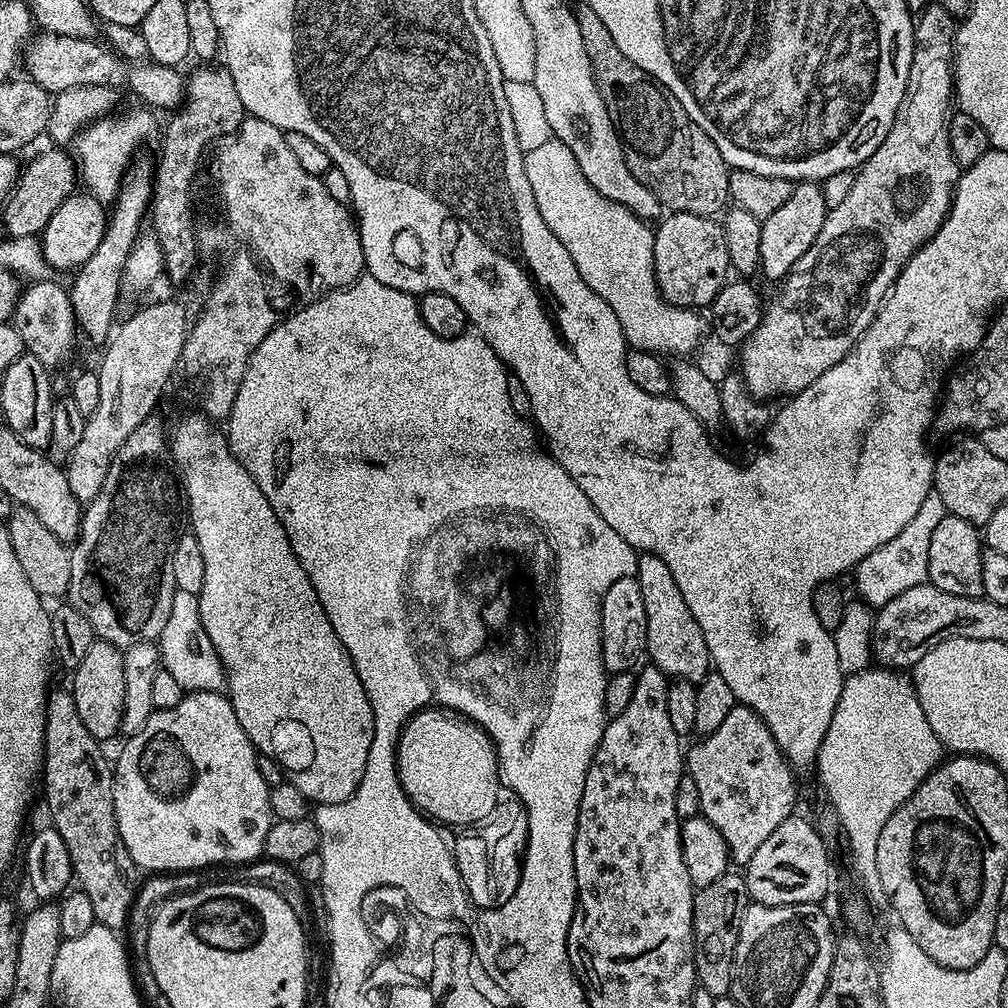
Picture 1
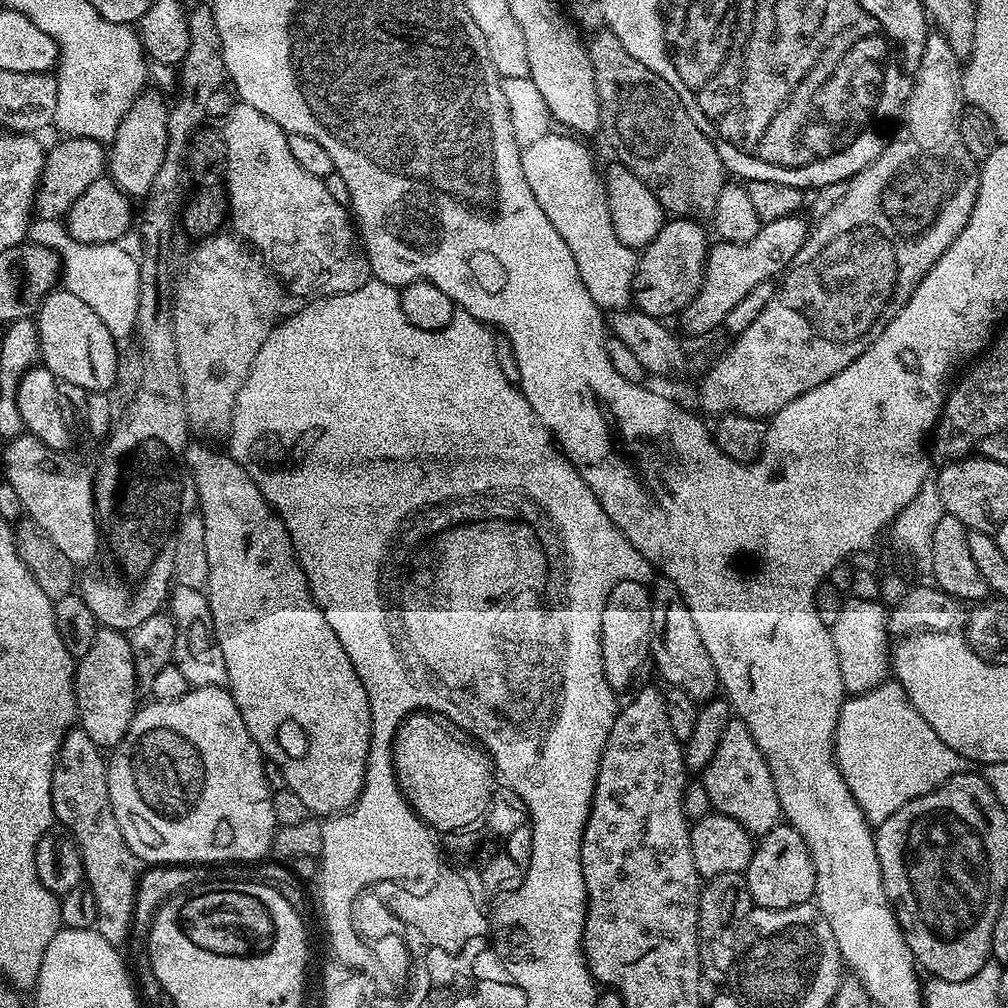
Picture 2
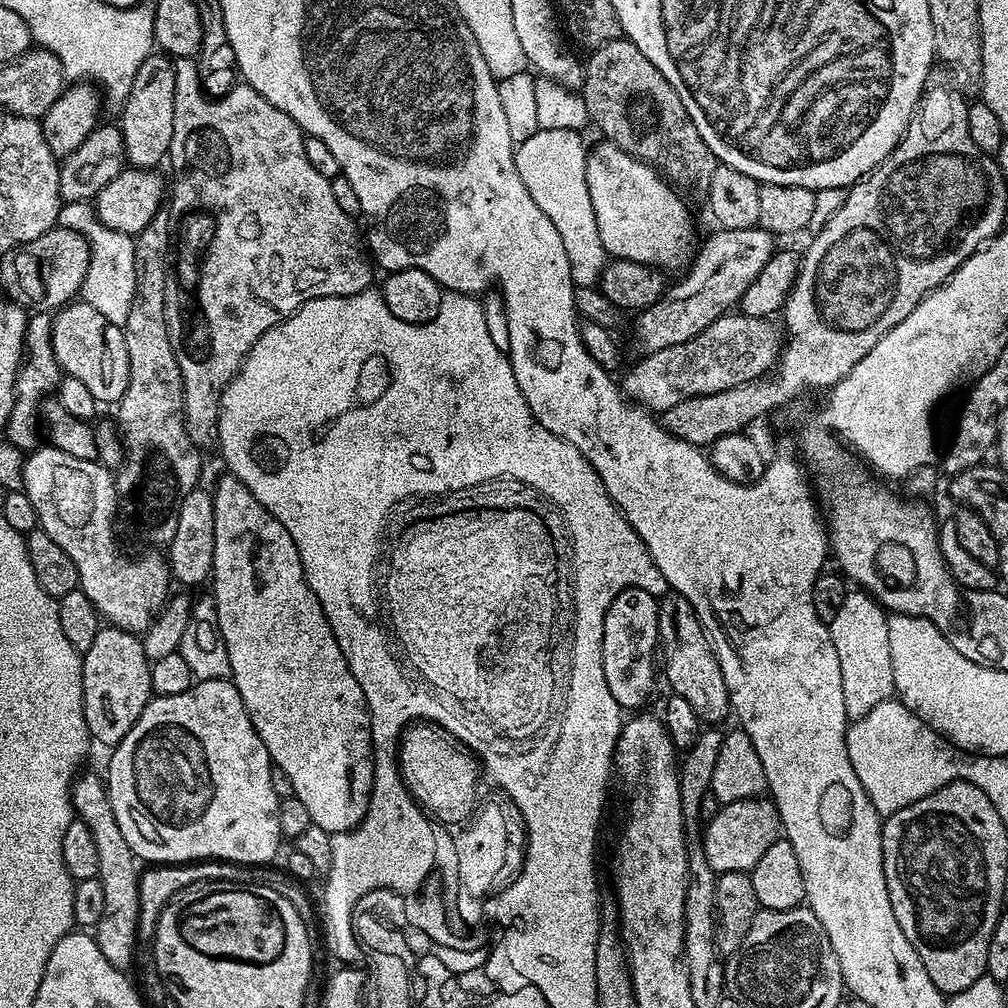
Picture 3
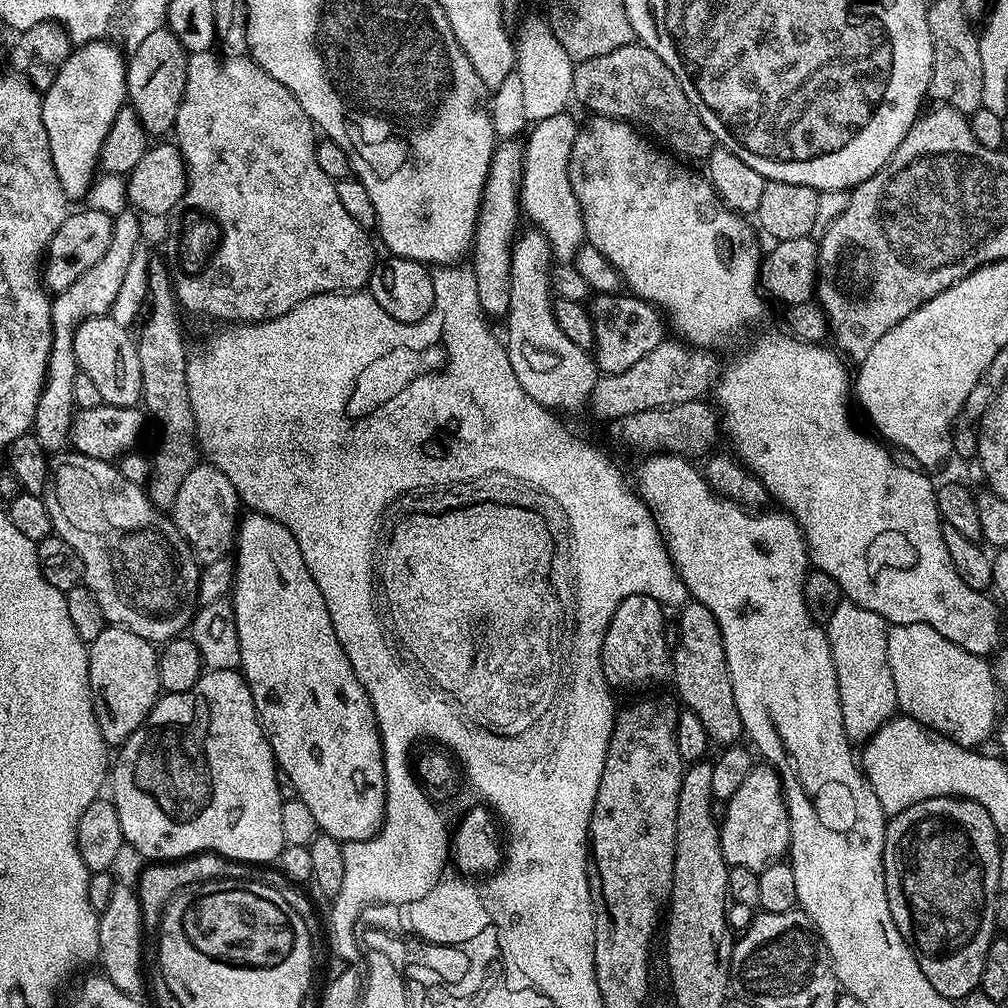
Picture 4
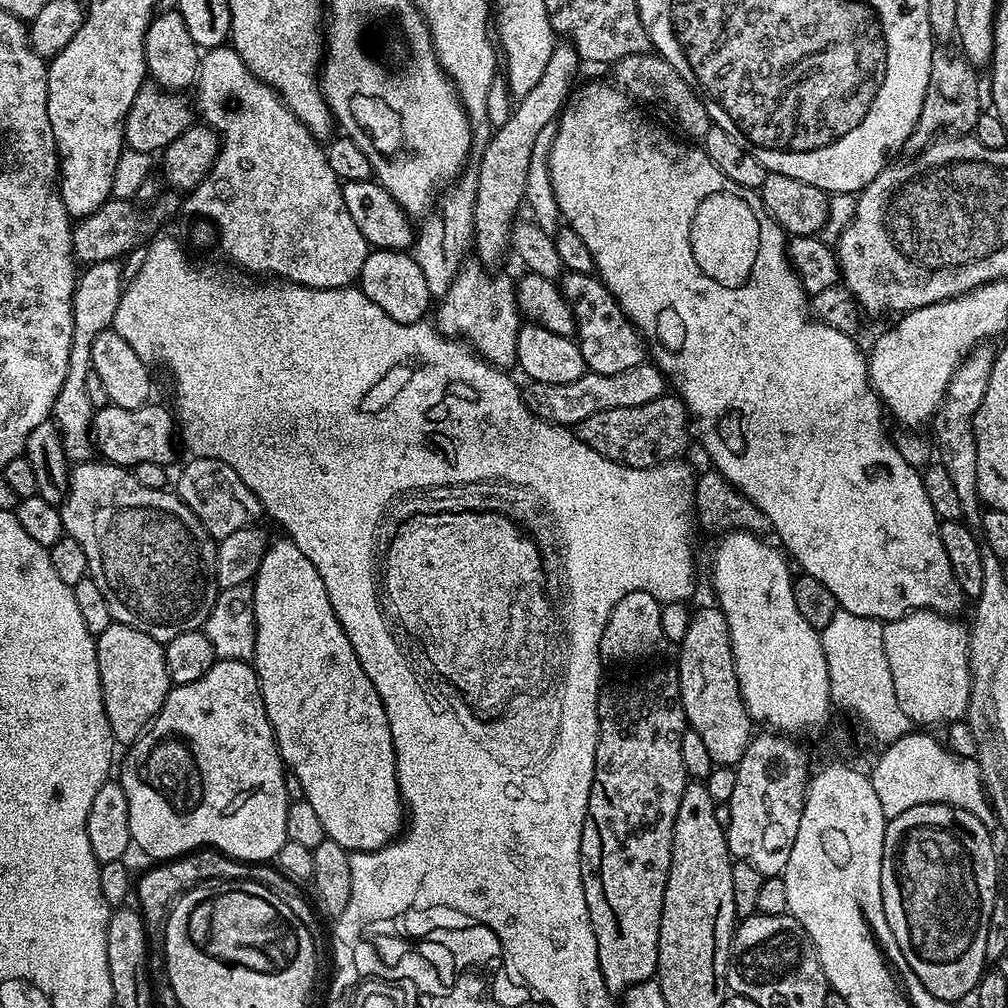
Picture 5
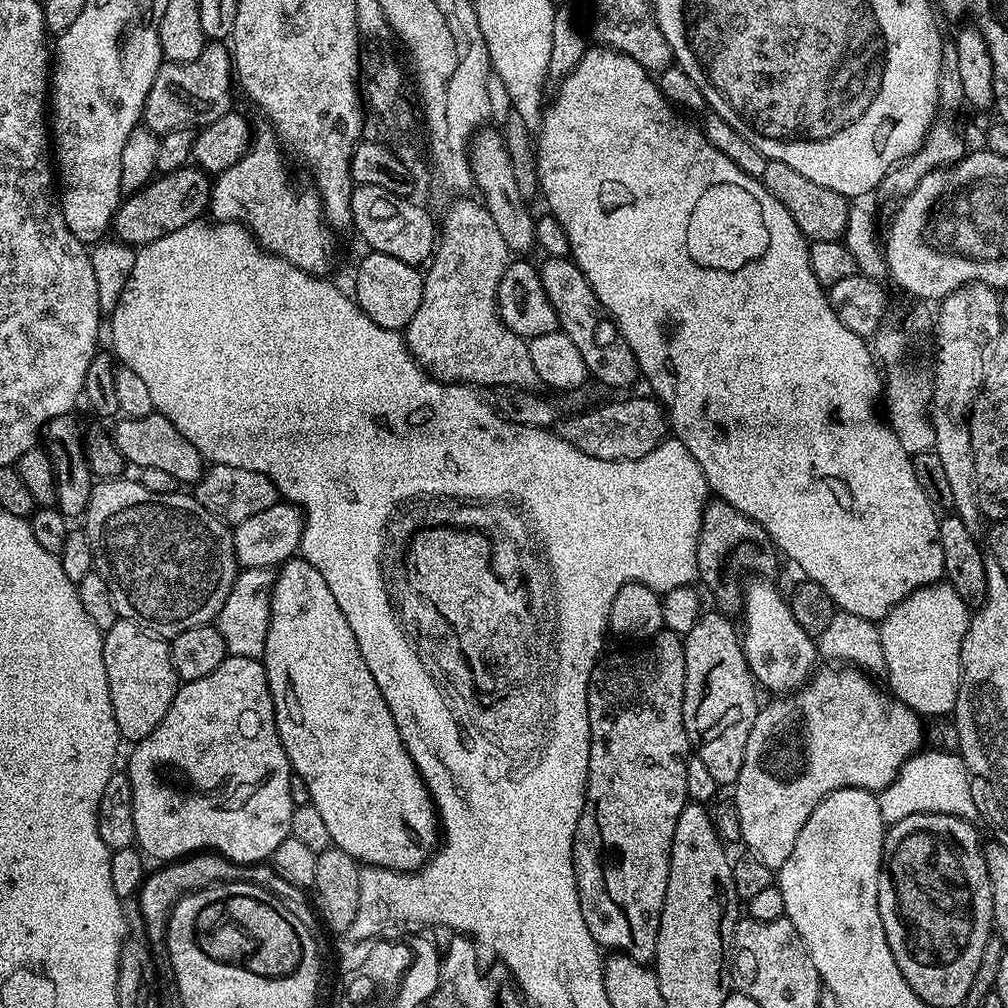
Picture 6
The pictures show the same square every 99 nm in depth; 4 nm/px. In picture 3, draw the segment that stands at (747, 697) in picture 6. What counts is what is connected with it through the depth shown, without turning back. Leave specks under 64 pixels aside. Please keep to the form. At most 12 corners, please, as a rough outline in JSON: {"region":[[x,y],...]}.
{"region":[[686,598],[659,606],[663,679],[701,722],[732,706],[712,643]]}

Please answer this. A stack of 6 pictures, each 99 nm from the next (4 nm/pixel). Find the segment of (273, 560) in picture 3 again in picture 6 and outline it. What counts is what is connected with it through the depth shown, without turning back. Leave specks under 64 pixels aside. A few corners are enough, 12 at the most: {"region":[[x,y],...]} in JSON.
{"region":[[279,565],[262,657],[333,845],[414,872],[432,795],[326,578]]}

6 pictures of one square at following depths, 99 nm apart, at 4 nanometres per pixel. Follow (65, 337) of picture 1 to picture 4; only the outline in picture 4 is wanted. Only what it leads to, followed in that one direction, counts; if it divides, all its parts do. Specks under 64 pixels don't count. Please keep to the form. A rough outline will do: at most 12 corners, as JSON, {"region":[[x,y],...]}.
{"region":[[111,315],[74,334],[74,358],[104,403],[141,403],[133,333]]}

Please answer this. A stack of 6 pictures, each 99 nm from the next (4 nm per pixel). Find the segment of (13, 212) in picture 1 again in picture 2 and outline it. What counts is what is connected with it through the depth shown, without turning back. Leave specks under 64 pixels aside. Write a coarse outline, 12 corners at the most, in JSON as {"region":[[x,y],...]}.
{"region":[[88,137],[47,149],[34,212],[67,217],[106,172],[106,148]]}

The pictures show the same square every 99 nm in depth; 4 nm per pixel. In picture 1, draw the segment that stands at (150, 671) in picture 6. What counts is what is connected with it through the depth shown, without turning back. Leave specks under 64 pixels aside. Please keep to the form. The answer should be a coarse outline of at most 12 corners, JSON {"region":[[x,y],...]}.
{"region":[[97,638],[71,673],[78,718],[94,738],[120,732],[124,653]]}

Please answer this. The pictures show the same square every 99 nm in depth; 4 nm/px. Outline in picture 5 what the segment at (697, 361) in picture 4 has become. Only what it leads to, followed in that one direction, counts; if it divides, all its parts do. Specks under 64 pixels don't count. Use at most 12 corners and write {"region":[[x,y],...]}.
{"region":[[645,362],[570,382],[528,380],[538,418],[575,426],[590,414],[646,406],[666,377]]}

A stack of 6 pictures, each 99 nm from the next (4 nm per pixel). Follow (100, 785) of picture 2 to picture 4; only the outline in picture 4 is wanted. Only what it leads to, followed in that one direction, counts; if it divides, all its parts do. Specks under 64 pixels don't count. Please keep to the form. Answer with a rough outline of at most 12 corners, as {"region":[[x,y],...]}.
{"region":[[135,887],[99,913],[103,975],[122,994],[144,988],[144,919]]}

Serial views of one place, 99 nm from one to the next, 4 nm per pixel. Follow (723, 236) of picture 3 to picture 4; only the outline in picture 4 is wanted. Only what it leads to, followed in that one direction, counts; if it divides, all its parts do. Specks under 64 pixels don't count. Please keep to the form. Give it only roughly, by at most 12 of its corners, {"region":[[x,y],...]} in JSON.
{"region":[[638,296],[591,297],[601,373],[622,374],[666,339]]}

